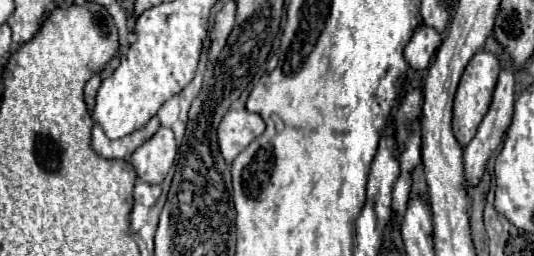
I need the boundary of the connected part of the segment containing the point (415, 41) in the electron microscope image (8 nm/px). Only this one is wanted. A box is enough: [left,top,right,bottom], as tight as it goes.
[405,24,441,70]

